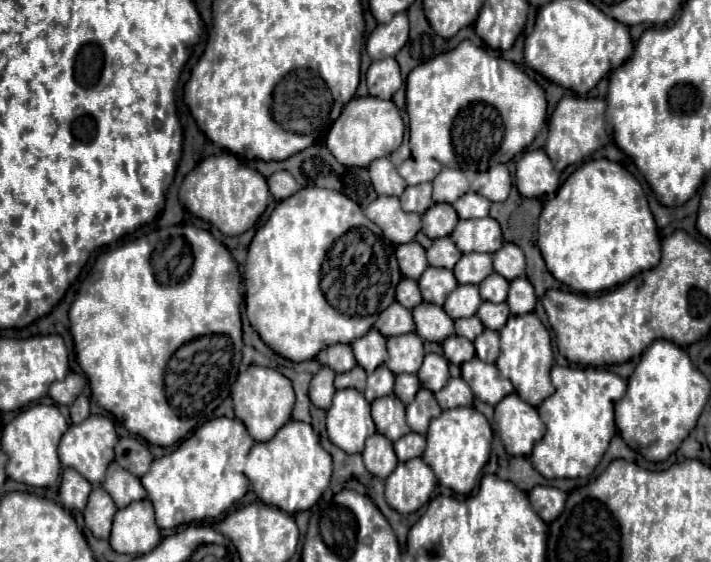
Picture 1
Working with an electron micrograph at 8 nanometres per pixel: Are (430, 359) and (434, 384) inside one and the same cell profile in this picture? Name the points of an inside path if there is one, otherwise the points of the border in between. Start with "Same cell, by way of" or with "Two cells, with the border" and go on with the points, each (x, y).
Same cell, by way of (443, 370)

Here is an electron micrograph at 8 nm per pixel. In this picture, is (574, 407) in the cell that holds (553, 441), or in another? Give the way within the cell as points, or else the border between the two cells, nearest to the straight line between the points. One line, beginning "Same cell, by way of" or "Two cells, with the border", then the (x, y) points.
Same cell, by way of (557, 434), (563, 427)

